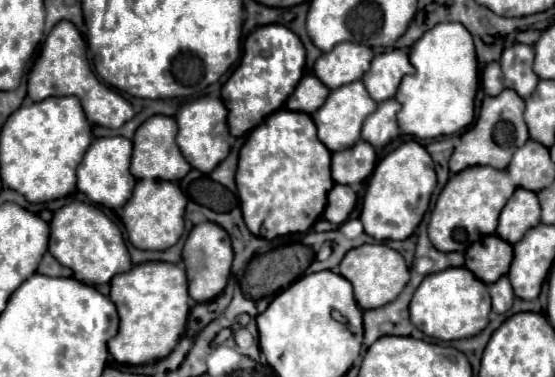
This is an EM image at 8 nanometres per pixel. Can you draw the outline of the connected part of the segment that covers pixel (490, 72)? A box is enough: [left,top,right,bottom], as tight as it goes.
[483,61,503,95]

